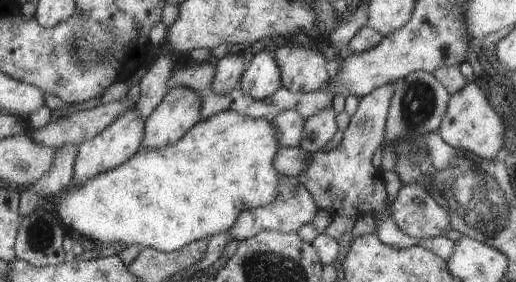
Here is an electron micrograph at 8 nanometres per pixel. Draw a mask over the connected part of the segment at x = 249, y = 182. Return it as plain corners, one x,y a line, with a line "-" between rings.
227,110
214,115
212,118
201,120
199,124
186,133
180,142
168,148
141,148
128,162
116,168
110,169
108,172
93,178
82,187
77,187
73,182
60,195
60,203
58,203
58,214
60,219
72,229
78,231
79,234
92,237
92,239
100,239
105,242
121,242
126,244
139,244
144,248
153,248
160,252
174,252
184,248
187,244
192,244
197,240
210,239
221,232
228,232
232,225
239,219
240,215
247,210
260,208
272,204
276,200
277,189
280,189
282,175
276,167
276,157
282,149
279,141
279,129
265,118
257,119
244,116
235,110

